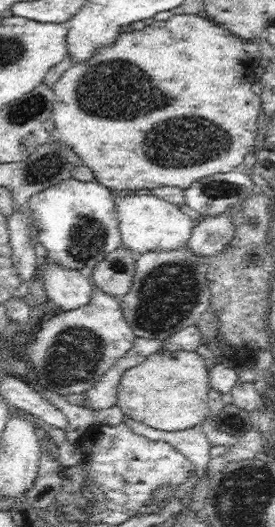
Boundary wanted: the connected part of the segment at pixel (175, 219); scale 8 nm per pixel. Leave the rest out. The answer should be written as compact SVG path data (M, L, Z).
M127 195L115 197L119 231L123 246L139 255L150 251L176 251L190 240L196 225L183 208L165 199L150 195Z

